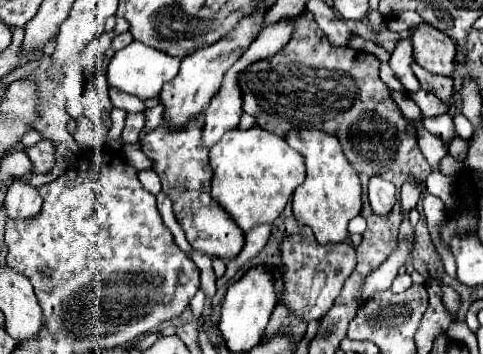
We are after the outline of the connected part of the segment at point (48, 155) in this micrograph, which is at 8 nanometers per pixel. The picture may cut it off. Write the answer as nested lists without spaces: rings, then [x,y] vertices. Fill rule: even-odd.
[[[40,140],[38,144],[24,150],[26,156],[32,160],[32,172],[34,174],[46,174],[54,168],[54,146],[46,140]]]

